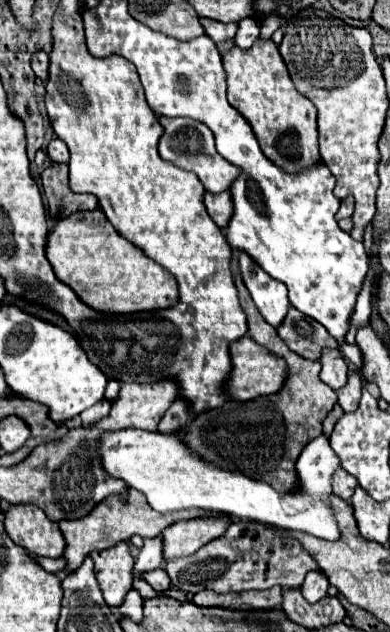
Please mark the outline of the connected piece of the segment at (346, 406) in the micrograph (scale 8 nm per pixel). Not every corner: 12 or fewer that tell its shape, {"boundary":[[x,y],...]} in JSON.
{"boundary":[[349,375],[347,385],[337,391],[345,413],[359,407],[363,379]]}

